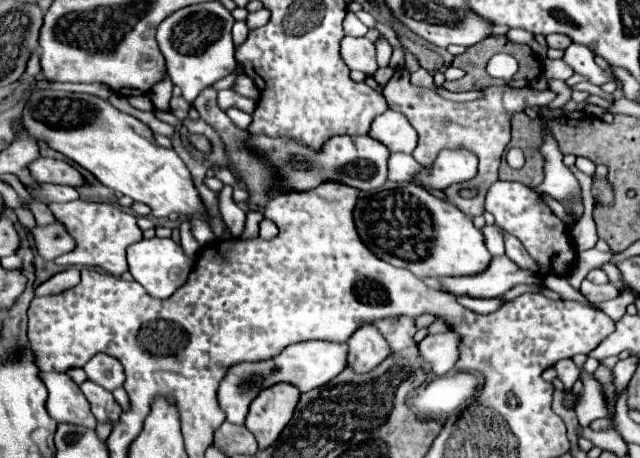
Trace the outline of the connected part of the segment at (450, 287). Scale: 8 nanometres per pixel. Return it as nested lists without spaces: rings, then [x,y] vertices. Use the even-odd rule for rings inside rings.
[[[506,255],[494,257],[486,267],[486,273],[476,273],[470,277],[442,277],[438,279],[442,291],[448,291],[456,297],[500,297],[514,285],[538,283],[540,277],[532,271],[520,269]]]

